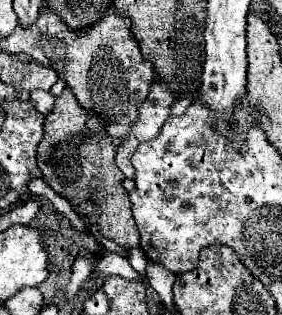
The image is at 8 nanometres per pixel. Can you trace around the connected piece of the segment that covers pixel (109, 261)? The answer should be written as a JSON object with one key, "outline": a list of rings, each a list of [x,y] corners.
{"outline":[[[105,251],[105,253],[103,253],[103,257],[101,257],[99,265],[97,265],[97,275],[99,275],[99,277],[107,277],[107,275],[121,275],[121,277],[125,279],[141,279],[146,283],[146,279],[131,267],[129,259],[121,257],[119,253],[113,253],[113,251]]]}

